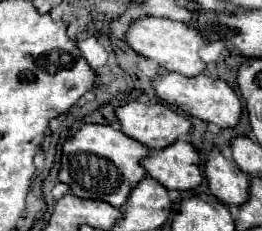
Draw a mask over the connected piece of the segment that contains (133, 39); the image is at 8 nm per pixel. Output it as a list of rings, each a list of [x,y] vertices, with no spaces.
[[[140,18],[136,22],[132,22],[128,34],[126,34],[126,42],[142,56],[158,62],[162,68],[170,70],[170,72],[180,72],[184,76],[196,76],[196,74],[204,74],[206,72],[206,64],[200,60],[198,50],[202,46],[208,44],[206,38],[202,38],[202,34],[192,28],[186,26],[182,22],[174,22],[168,18]]]

